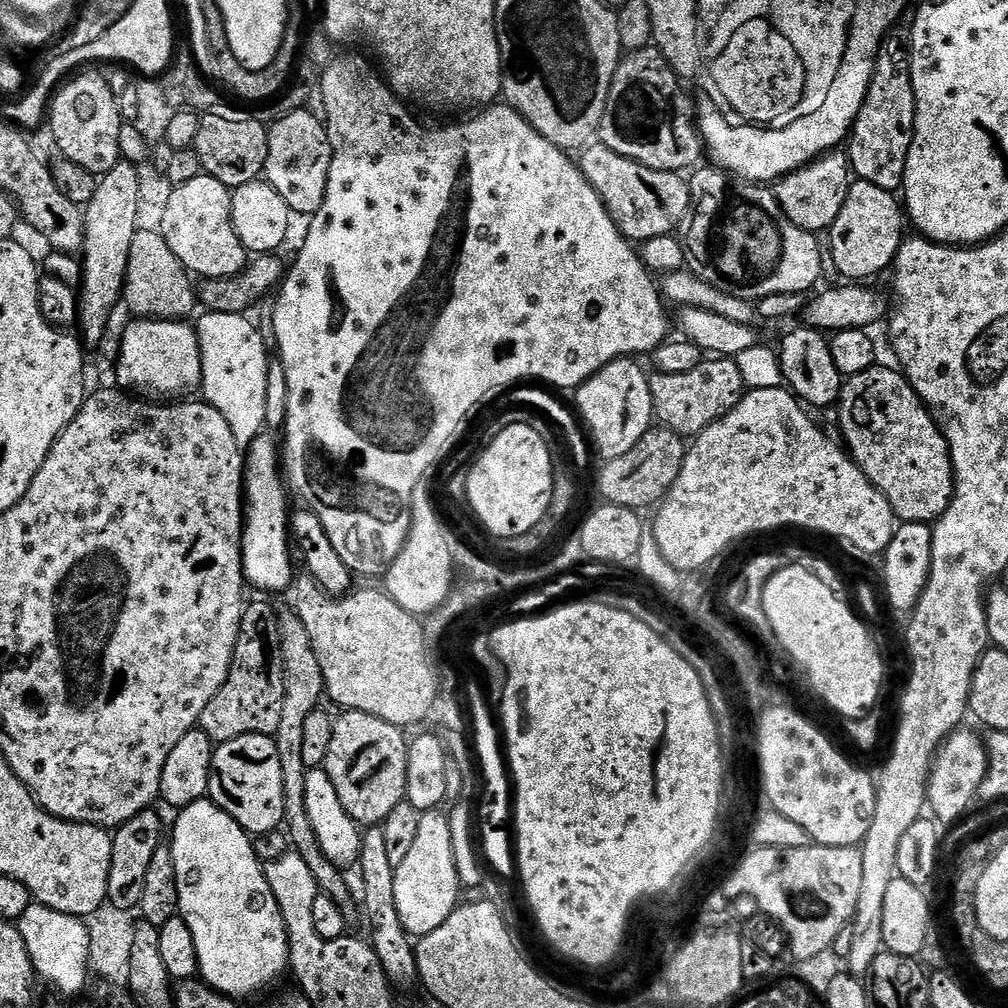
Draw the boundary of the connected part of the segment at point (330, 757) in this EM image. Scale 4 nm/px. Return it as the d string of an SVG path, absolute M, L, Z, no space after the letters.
M345 711L340 715L344 716L335 717L334 739L330 742L330 754L326 754L326 762L322 767L330 782L334 782L334 790L338 790L338 799L342 802L346 814L350 814L356 825L383 825L384 820L390 818L394 806L405 800L409 741L401 729L395 728L390 722L382 722L382 718L374 718L365 712Z

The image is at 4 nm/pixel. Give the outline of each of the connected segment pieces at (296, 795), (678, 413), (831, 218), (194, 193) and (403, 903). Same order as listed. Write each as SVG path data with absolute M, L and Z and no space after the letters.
M295 607L280 608L276 613L280 646L278 655L284 666L284 701L282 702L282 722L278 722L278 730L274 737L278 746L278 754L282 758L282 786L284 787L284 824L290 837L291 847L310 866L310 872L318 882L321 893L334 902L351 905L352 892L344 881L345 873L322 854L322 842L318 842L318 834L314 834L314 822L308 813L308 795L306 794L306 778L309 768L302 760L302 744L305 741L306 718L321 707L326 696L322 665L318 662L318 654L314 654L314 646L310 642L310 634L306 634L306 626L302 626L302 618L298 618Z
M704 358L694 370L686 374L656 372L649 375L650 398L655 419L663 427L685 438L695 438L706 426L718 422L744 397L746 391L742 370L738 370L735 359Z
M836 150L812 161L805 168L794 170L775 181L774 191L778 206L786 214L786 218L790 218L790 222L794 222L794 226L807 232L823 234L831 229L838 214L842 214L849 183L850 165L847 155L843 151Z
M201 174L186 186L173 188L158 229L166 238L166 246L178 254L189 273L204 280L236 276L250 263L250 253L244 249L232 221L232 193L213 176Z
M447 811L422 812L418 835L402 866L394 874L394 899L402 926L409 936L419 938L438 930L461 903L462 885L454 858L454 838L450 834L450 816Z

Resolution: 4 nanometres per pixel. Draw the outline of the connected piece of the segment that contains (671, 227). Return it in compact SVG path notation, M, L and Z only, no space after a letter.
M599 142L585 147L579 153L578 163L582 174L590 186L594 186L610 218L614 218L618 230L626 239L643 242L670 236L684 219L689 219L688 211L692 208L694 197L689 181L681 173L650 170L650 166L642 166Z

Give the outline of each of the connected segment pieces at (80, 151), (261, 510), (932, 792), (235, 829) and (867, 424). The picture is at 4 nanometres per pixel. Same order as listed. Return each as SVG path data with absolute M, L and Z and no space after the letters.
M88 72L85 76L79 76L72 78L77 80L69 79L51 101L52 136L56 139L56 148L63 159L77 163L83 170L99 178L105 172L114 170L114 166L122 160L119 146L122 125L120 106L117 96L111 92L101 73Z
M262 434L246 449L244 494L246 507L242 562L245 581L251 587L253 584L264 592L280 592L294 580L293 553L290 551L290 507L288 508L288 492L284 489L283 478L280 477L280 456L276 453L275 442L268 434Z
M964 731L953 732L932 761L927 807L931 815L941 821L959 821L973 807L972 799L975 801L979 797L982 782L988 777L988 749L985 741L981 737L979 740L972 732Z
M211 799L194 802L177 816L180 817L176 825L170 828L170 847L174 870L178 874L180 912L186 926L190 926L190 934L194 934L194 946L198 950L199 979L222 996L252 996L270 987L283 972L289 971L286 922L282 910L278 910L270 882L264 877L264 864L256 856L249 833Z
M880 367L862 370L862 374L854 374L844 381L838 401L840 428L844 431L843 443L866 478L888 499L897 521L931 525L946 514L952 501L952 491L956 489L956 474L952 471L948 443L933 422L928 405L920 401L920 395L912 389L903 371L895 367Z

